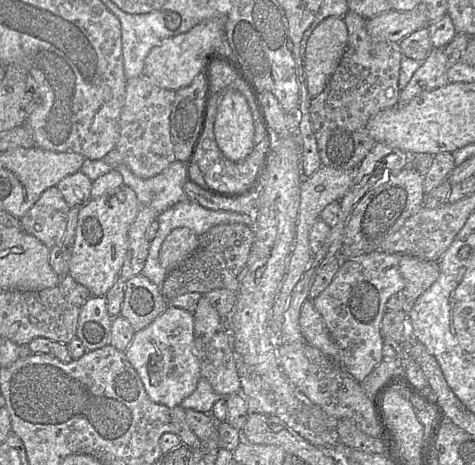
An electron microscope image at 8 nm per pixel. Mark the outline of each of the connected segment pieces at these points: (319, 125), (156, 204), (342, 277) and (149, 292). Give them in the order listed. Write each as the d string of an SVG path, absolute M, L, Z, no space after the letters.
M348 11L343 19L348 31L346 49L324 90L311 98L309 116L322 165L354 172L376 143L366 129L368 120L379 111L398 105L401 91L398 80L403 54L399 42L380 41L371 37L366 28L367 20L360 15Z
M175 160L161 173L143 179L134 175L125 164L115 167L122 178L123 185L131 188L140 205L150 206L161 214L178 202L189 199L183 185L189 180L188 163Z
M376 250L358 258L342 260L329 286L312 300L338 348L337 362L358 383L383 359L381 323L387 310L386 302L405 286L399 272L400 257L399 254Z
M143 274L126 281L120 315L137 332L150 325L168 306L160 288Z

